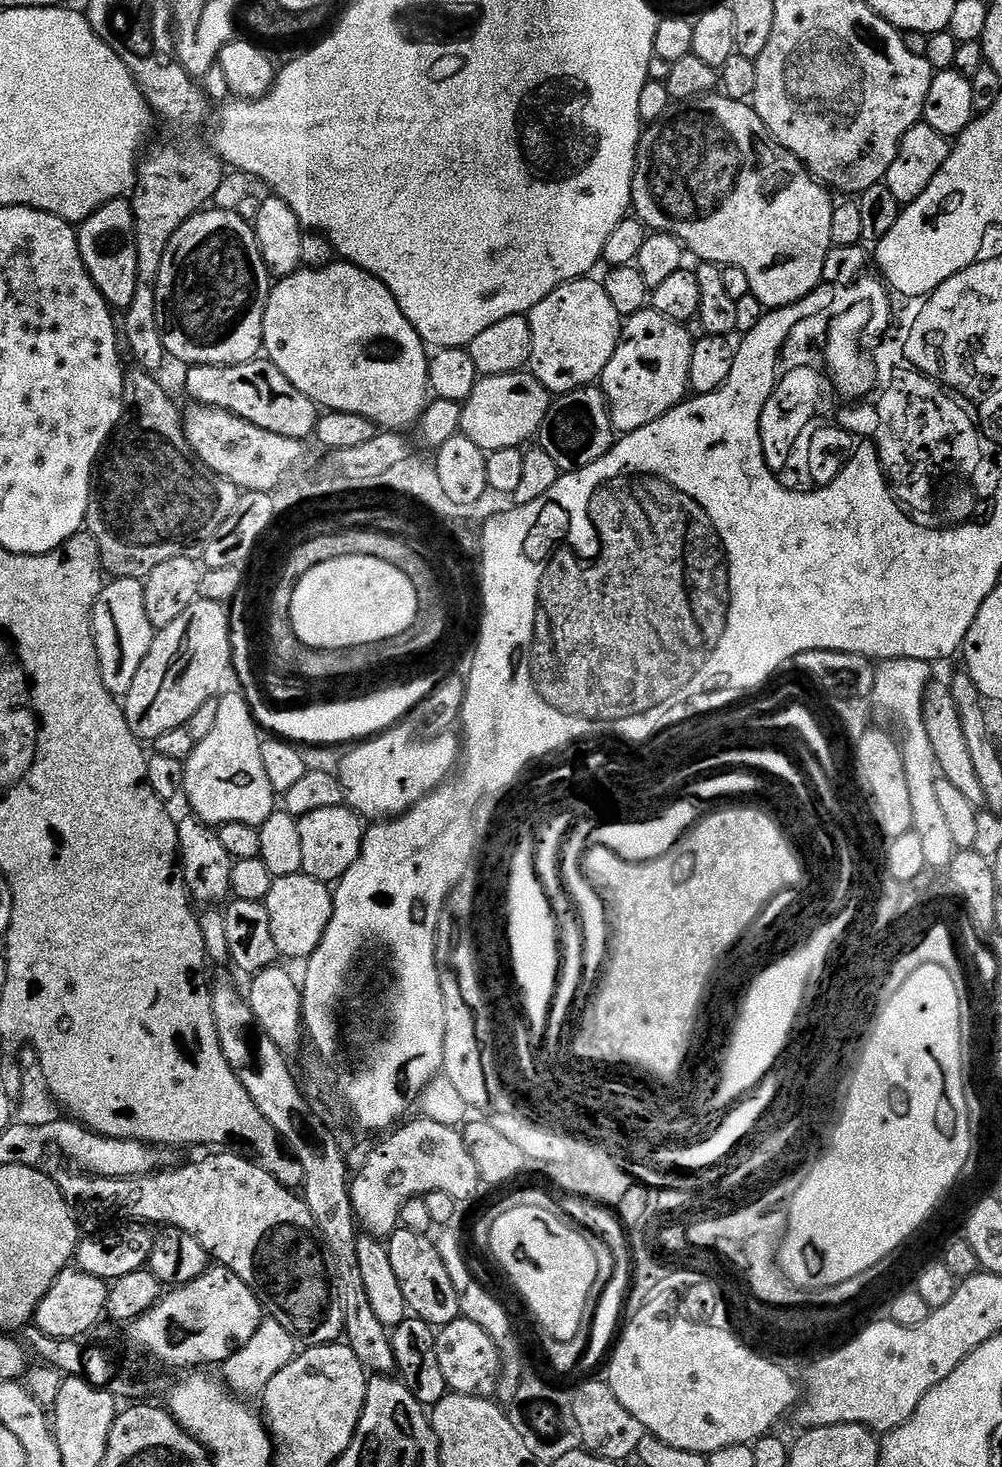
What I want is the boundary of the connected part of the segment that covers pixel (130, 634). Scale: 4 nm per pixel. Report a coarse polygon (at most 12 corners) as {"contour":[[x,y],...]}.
{"contour":[[111,579],[92,632],[103,684],[127,695],[156,629],[144,583]]}

